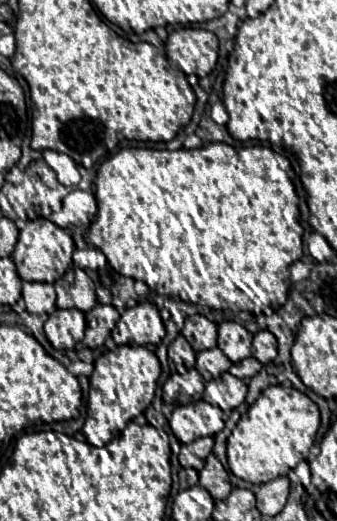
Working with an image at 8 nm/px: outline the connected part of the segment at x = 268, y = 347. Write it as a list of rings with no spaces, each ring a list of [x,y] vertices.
[[[258,331],[252,343],[252,357],[256,357],[262,365],[276,359],[276,337],[270,331]]]

